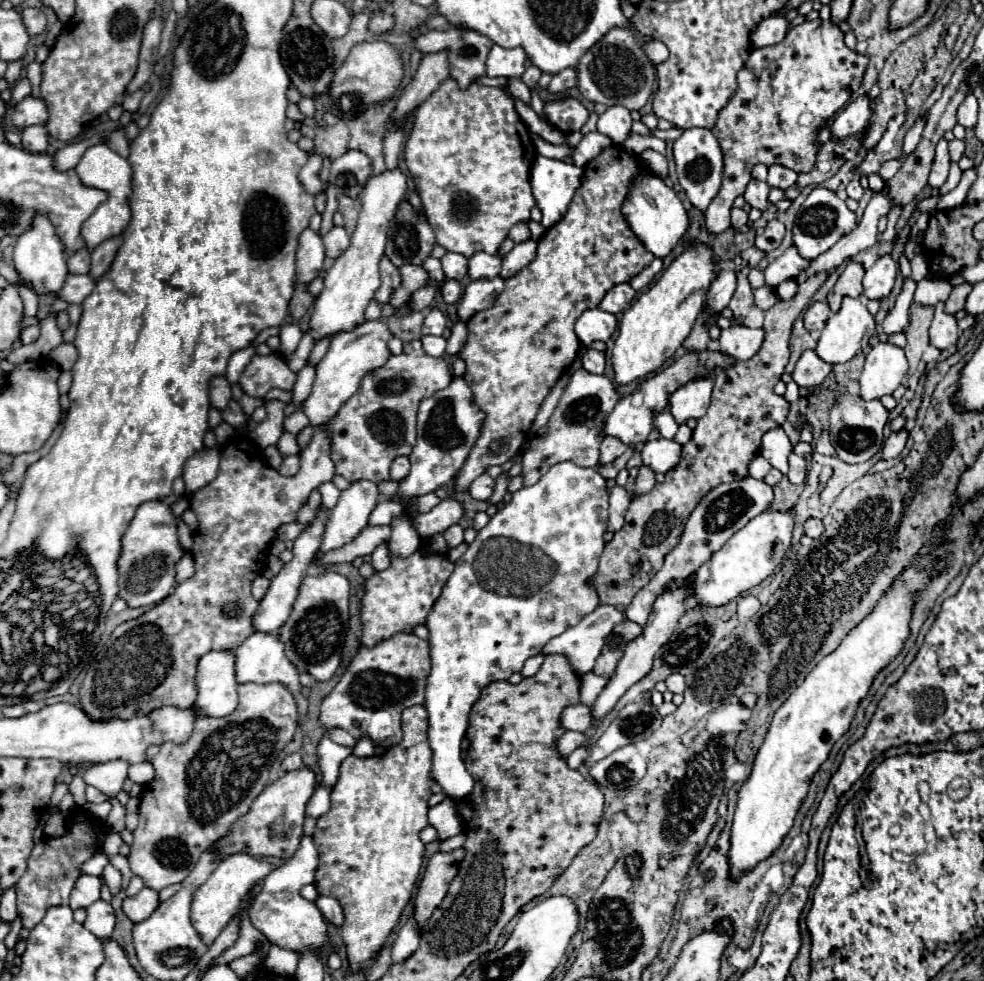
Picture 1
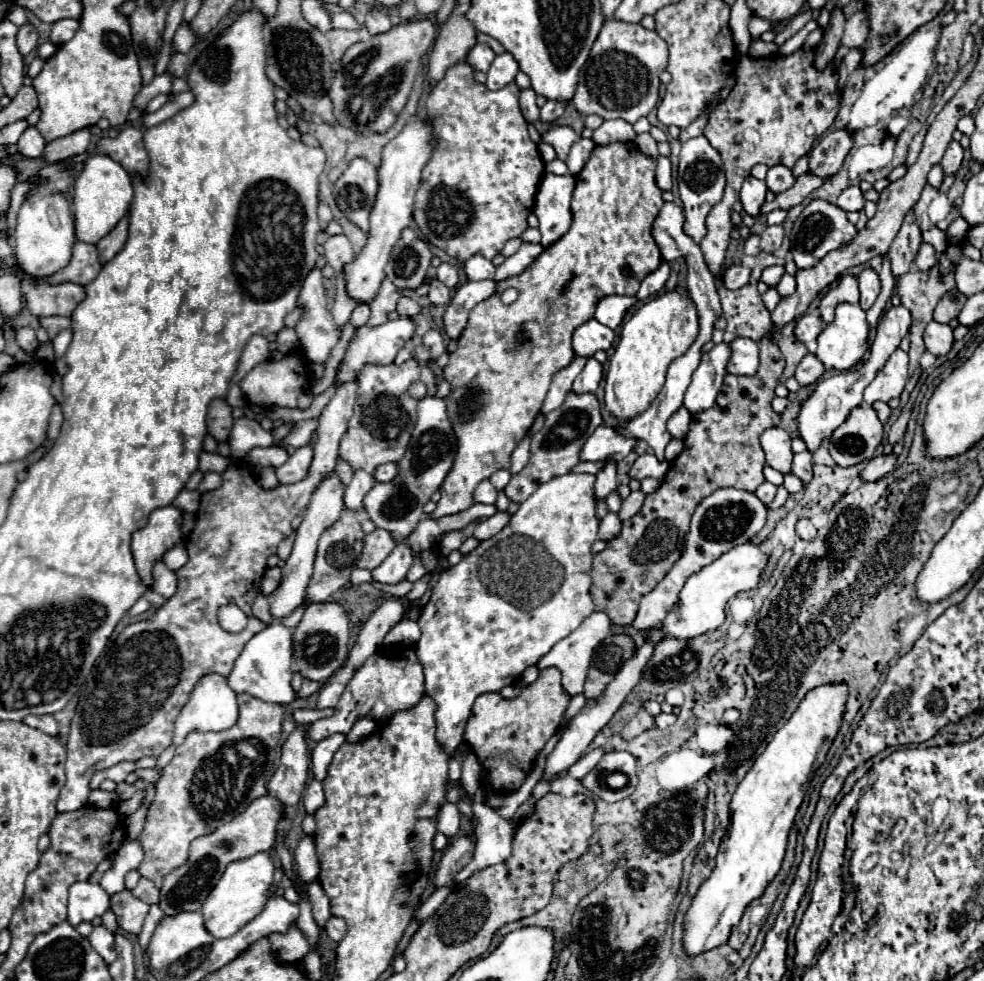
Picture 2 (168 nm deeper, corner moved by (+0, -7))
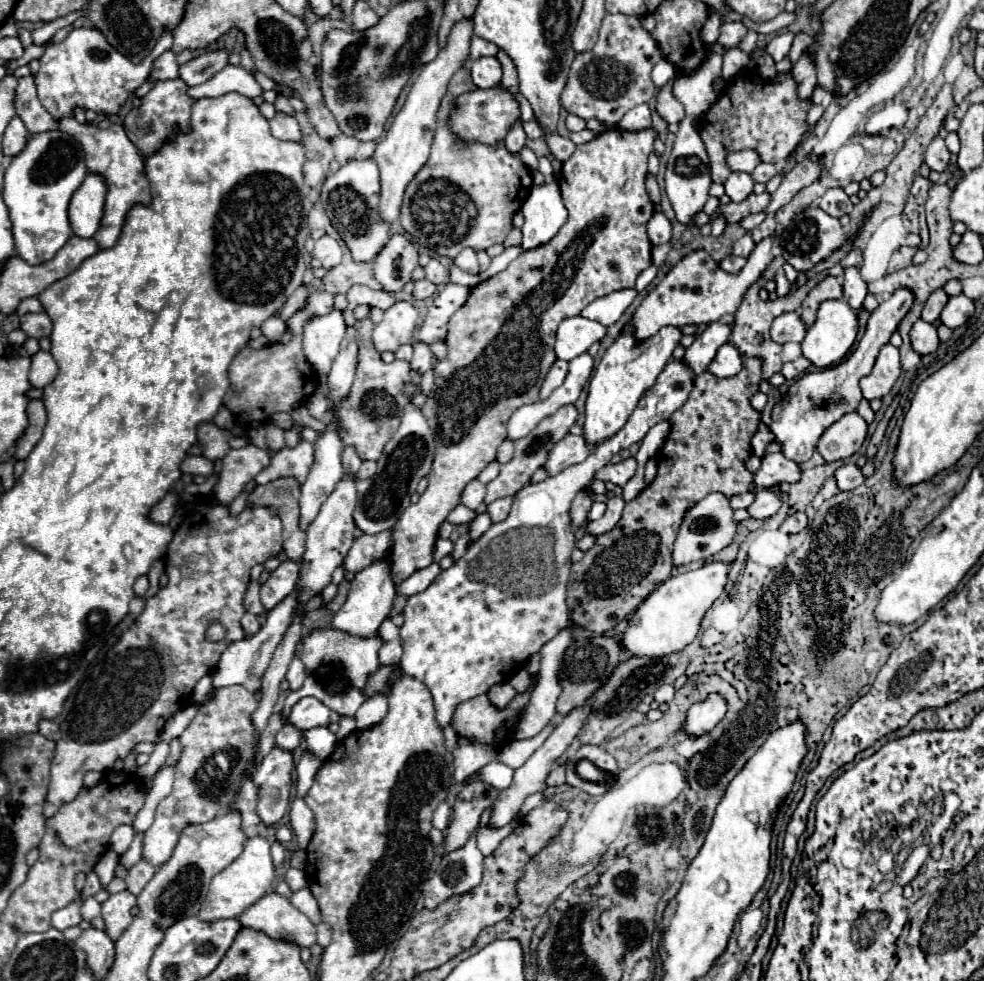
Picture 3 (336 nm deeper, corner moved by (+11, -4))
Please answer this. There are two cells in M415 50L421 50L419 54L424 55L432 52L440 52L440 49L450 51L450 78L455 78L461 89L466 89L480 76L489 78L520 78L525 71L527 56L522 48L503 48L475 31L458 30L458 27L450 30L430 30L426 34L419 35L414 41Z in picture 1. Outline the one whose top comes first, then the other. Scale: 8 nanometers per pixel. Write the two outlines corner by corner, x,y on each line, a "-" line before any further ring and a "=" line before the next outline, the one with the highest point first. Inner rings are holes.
458,27
450,28
450,30
430,30
426,34
419,35
414,41
415,50
421,50
419,54
424,55
432,52
440,52
440,49
448,49
450,51
450,78
455,78
461,89
466,89
472,82
480,76
486,75
486,61
494,46
494,42
475,31
458,30
=
494,44
486,61
486,76
489,78
520,78
527,60
522,48
503,48

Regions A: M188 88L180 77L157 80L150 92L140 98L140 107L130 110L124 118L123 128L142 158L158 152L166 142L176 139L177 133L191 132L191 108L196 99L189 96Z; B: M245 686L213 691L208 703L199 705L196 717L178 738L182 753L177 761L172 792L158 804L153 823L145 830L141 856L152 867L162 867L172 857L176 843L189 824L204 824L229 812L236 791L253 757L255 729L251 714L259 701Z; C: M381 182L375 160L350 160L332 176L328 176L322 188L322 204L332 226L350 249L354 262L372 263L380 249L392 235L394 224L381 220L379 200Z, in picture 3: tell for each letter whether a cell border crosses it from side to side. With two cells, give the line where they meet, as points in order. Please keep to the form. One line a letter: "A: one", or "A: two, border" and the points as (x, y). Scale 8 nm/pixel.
A: one
B: one
C: one

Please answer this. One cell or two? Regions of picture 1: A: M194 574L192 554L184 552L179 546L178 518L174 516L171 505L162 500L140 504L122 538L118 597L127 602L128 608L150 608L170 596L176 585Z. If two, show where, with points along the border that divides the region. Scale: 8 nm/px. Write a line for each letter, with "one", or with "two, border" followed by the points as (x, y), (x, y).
A: two, border (186, 553), (174, 565), (174, 582), (176, 584)

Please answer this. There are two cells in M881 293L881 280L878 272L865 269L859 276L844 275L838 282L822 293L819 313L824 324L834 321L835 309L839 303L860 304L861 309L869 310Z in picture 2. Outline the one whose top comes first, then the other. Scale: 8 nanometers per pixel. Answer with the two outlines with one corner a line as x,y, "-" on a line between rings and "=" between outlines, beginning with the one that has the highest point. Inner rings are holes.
865,269
857,276
860,292
861,309
869,310
881,293
881,280
878,272
873,269
=
844,275
838,282
822,293
820,297
819,313
824,324
834,321
835,309
839,303
860,304
860,292
857,276

